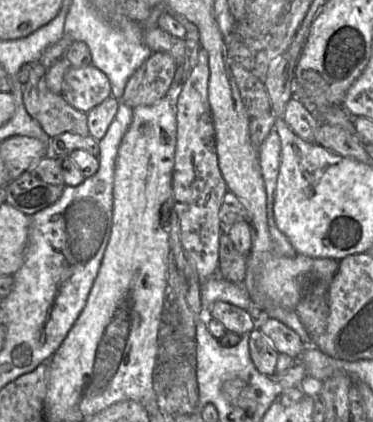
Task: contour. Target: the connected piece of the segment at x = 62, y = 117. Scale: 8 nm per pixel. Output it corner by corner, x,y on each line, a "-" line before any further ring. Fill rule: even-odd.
40,62
31,65
29,79
23,85
22,98
26,111
52,138
64,132
82,136
89,133
87,113
68,104
61,94
51,92
46,84
45,69

